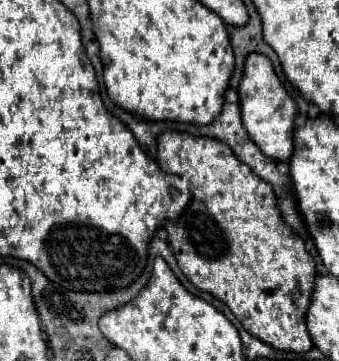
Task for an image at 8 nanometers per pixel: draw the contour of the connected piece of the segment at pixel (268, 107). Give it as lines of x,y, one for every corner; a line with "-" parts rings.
248,54
244,60
244,72
240,78
240,116
242,124
252,138
252,142
272,160
288,160
292,154
292,130
294,130
294,116
296,104
288,96
286,88
278,80
272,62
268,74
268,58
264,54

